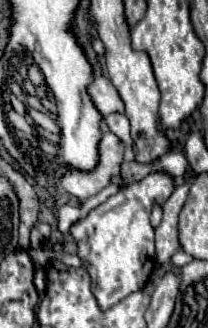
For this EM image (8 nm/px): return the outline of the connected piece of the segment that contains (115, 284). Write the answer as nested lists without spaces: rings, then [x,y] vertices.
[[[154,171],[140,181],[124,185],[116,195],[92,209],[88,217],[72,225],[70,233],[78,243],[78,255],[92,279],[92,291],[102,311],[114,307],[124,297],[140,291],[154,267],[154,229],[150,225],[152,203],[164,203],[174,191],[174,177],[164,171]]]

